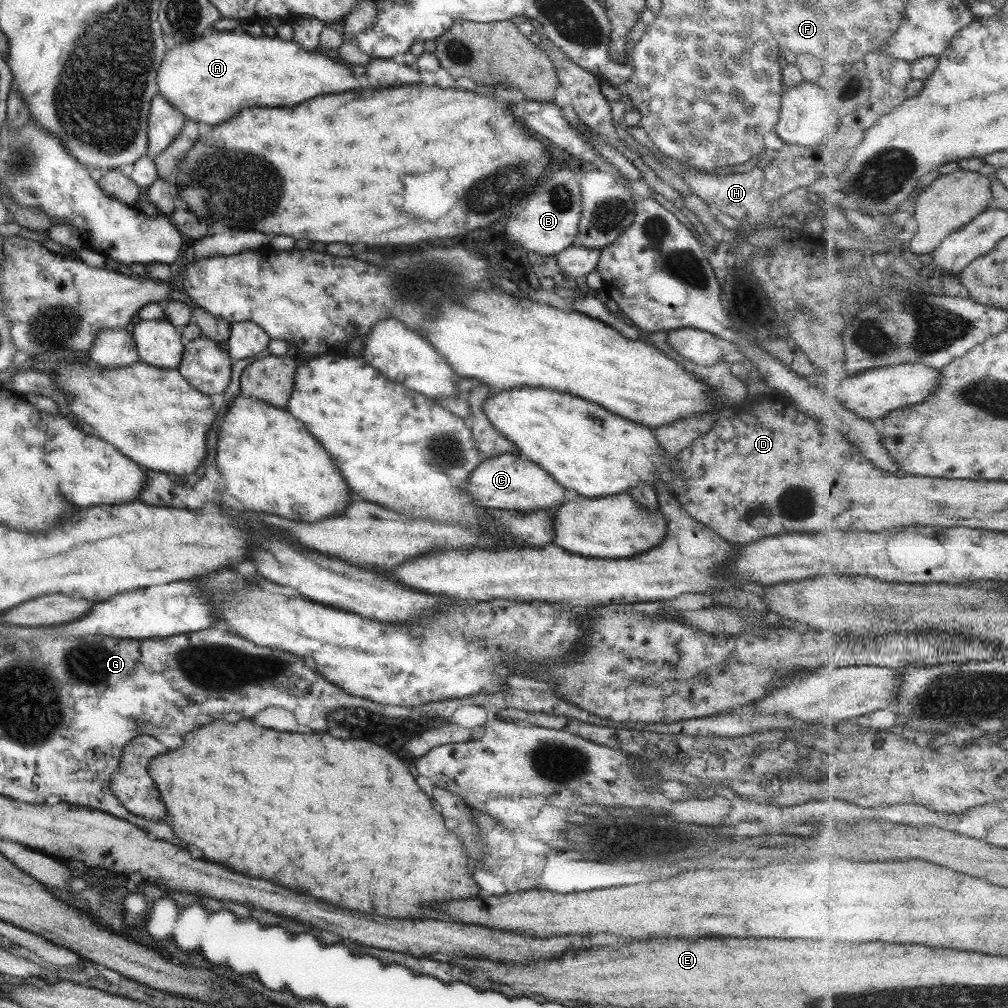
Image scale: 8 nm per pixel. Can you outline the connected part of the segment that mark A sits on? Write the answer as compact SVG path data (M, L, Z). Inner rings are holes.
M217 32L209 34L207 38L199 38L189 44L181 44L169 50L157 70L157 86L159 94L174 109L179 110L186 120L201 124L219 124L231 114L237 114L241 108L251 106L295 106L303 100L309 100L323 94L341 94L343 92L360 92L364 90L355 75L351 73L352 66L340 60L332 60L329 56L319 52L307 52L298 48L291 41L267 36L249 36L249 34L231 34L231 32Z

